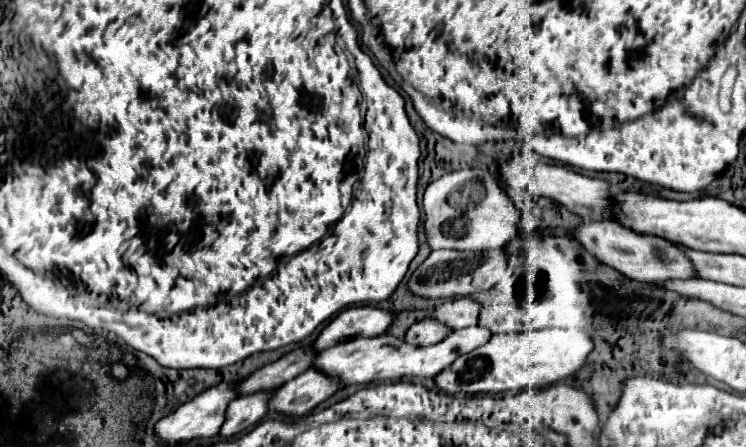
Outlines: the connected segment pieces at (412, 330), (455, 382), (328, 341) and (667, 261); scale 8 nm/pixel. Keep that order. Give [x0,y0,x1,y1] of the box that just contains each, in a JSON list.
[[404,318,450,346],[436,330,594,394],[310,306,394,352],[572,220,696,284]]

